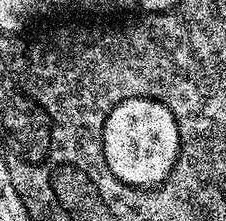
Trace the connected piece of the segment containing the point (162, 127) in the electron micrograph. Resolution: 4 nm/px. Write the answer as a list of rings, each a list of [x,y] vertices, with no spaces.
[[[149,96],[119,100],[111,107],[106,119],[102,146],[106,149],[108,170],[112,170],[116,178],[124,182],[157,181],[158,168],[173,168],[180,151],[180,133],[174,112],[168,110],[166,104],[151,100]]]

